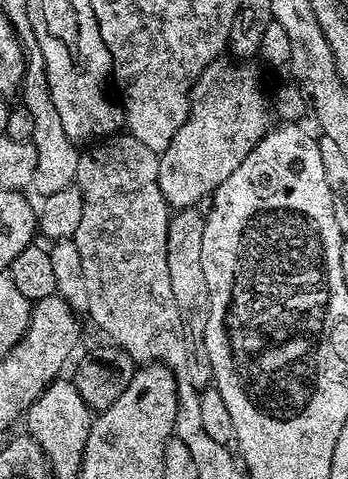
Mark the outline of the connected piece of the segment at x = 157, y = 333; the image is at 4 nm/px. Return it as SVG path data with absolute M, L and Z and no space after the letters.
M112 135L90 147L84 148L77 159L76 182L83 196L81 207L81 224L78 225L74 235L77 243L77 251L81 254L81 271L85 274L85 291L89 295L89 307L86 316L103 333L108 333L110 340L120 346L134 359L136 366L154 365L156 363L167 365L176 371L186 370L187 367L187 336L181 319L181 311L177 311L177 299L173 299L173 283L169 279L169 263L167 262L167 223L169 220L169 206L167 200L161 195L161 189L157 183L157 171L159 170L159 154L149 151L141 139L130 135Z

